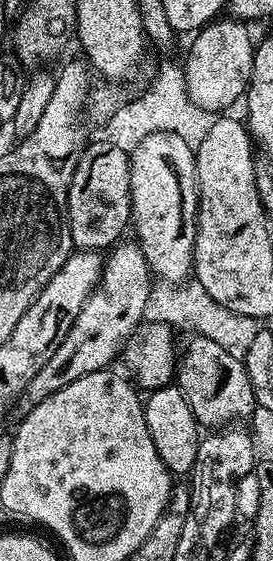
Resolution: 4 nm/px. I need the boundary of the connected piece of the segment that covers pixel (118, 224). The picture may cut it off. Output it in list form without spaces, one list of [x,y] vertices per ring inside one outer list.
[[[101,140],[101,142],[89,141],[85,145],[82,156],[78,160],[78,168],[74,168],[74,180],[70,180],[70,192],[68,193],[68,227],[72,233],[72,245],[76,250],[95,250],[97,252],[107,251],[116,246],[125,237],[124,229],[129,229],[132,221],[132,201],[130,200],[130,154],[120,146],[115,146],[113,142]]]

